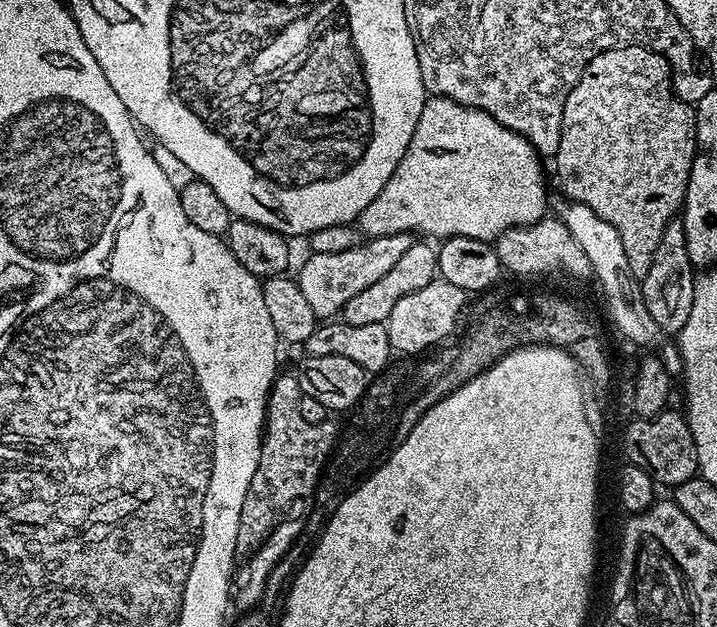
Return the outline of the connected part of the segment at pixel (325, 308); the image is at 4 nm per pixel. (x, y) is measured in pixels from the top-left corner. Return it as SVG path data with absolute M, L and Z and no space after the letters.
M399 232L389 236L374 236L365 239L357 248L341 252L317 250L301 266L300 276L298 275L302 295L309 303L310 310L314 310L314 314L318 318L332 318L335 317L332 316L335 312L336 315L343 313L346 302L350 302L350 298L354 298L354 294L366 290L366 286L378 282L378 278L383 278L402 259L402 254L406 254L406 250L410 250L413 243L413 233Z

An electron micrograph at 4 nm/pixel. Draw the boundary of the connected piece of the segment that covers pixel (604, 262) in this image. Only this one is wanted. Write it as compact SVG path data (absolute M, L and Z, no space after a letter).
M562 200L558 206L557 217L563 221L574 240L578 242L590 261L593 279L598 280L602 298L610 306L606 314L615 330L628 341L640 346L654 346L660 361L673 378L679 377L684 371L681 352L677 343L668 342L667 333L661 330L657 322L646 309L645 298L642 297L640 280L630 270L629 258L623 249L621 235L610 222L598 217L590 207L576 201Z

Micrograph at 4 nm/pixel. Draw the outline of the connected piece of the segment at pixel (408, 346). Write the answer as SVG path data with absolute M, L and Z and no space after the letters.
M439 278L430 282L430 286L422 286L422 290L414 294L406 294L406 298L401 298L394 310L390 310L390 318L386 322L393 353L405 352L412 356L415 352L427 353L435 349L439 340L446 339L455 330L464 312L464 300L466 293L461 288L450 286L450 282Z

